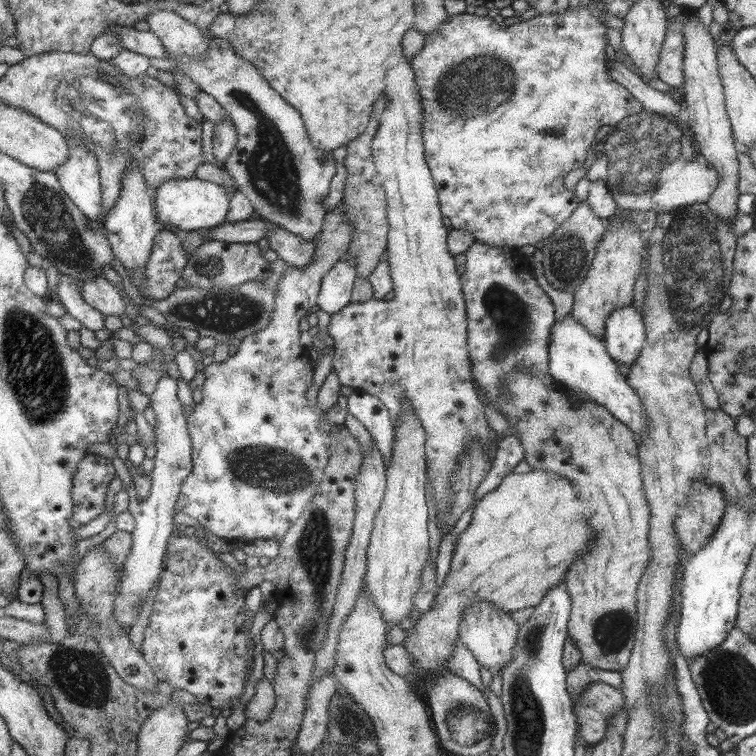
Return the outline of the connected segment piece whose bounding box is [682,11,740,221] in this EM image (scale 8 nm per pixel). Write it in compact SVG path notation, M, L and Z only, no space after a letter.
M698 11L696 12L696 15L692 15L684 25L684 28L682 29L683 39L684 39L684 50L683 50L683 56L684 56L684 73L685 73L685 81L683 84L683 89L686 91L685 99L686 102L684 103L684 110L689 110L690 116L687 119L687 121L690 123L690 126L694 129L694 134L697 134L698 142L701 144L702 154L706 155L706 158L708 162L712 163L715 166L715 169L717 170L719 174L719 185L718 189L713 193L713 196L710 197L710 200L706 202L706 204L714 210L714 212L724 221L730 221L734 220L736 216L736 200L738 200L738 179L739 179L739 166L738 166L738 149L736 145L736 140L733 135L733 127L732 127L732 120L729 118L728 108L725 106L725 87L724 83L721 81L720 77L720 70L721 66L718 64L718 56L717 56L717 46L715 45L715 40L708 34L708 29L706 28L705 24L701 21L701 18L698 16Z

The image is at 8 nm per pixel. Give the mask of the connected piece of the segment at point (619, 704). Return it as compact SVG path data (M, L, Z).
M591 682L573 701L579 736L583 742L596 744L606 738L609 718L627 708L620 689L605 682Z

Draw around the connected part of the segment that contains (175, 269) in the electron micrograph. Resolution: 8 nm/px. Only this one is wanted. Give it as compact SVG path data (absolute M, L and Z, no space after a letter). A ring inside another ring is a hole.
M158 231L150 249L150 260L144 270L146 291L150 300L162 301L176 290L176 282L190 261L180 237L170 231Z

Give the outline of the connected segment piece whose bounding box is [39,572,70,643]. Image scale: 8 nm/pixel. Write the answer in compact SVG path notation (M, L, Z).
M42 572L39 576L43 585L41 605L44 609L44 624L48 628L49 640L56 643L70 635L65 624L65 606L58 596L58 580L50 572Z

